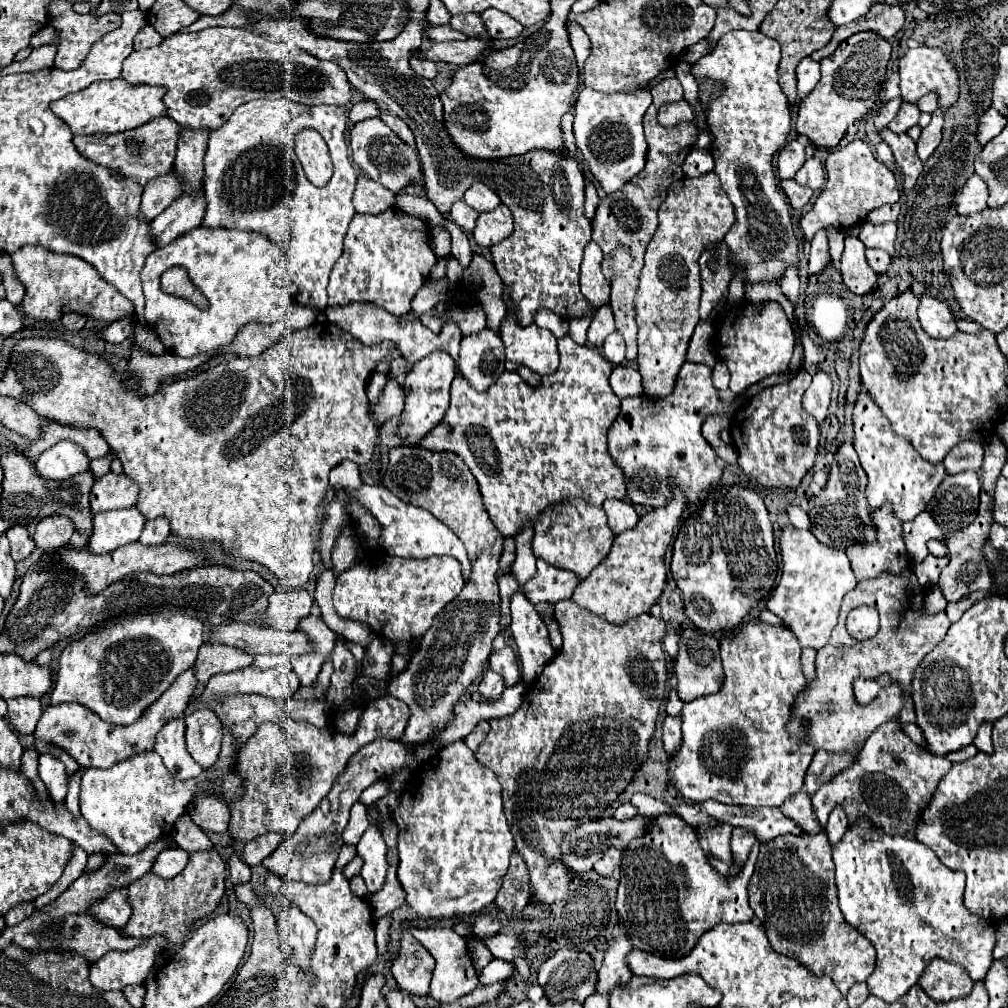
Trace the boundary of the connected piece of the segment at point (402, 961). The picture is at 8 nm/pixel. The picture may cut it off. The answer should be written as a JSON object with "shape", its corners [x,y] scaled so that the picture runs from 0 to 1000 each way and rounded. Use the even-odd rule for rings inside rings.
{"shape":[[[405,925],[397,931],[397,946],[389,950],[389,966],[399,982],[413,988],[425,988],[425,978],[431,962],[431,950]]]}

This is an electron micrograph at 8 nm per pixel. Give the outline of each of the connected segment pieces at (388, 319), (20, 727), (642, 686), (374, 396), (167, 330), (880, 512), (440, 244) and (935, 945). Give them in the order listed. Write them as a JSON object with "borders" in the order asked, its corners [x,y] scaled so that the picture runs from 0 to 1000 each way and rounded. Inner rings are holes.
{"borders":[[[[355,300],[355,302],[343,302],[343,304],[325,304],[323,306],[323,313],[329,321],[337,323],[339,327],[347,329],[351,335],[355,335],[359,341],[375,341],[379,337],[387,337],[393,339],[395,347],[399,349],[399,353],[411,361],[415,357],[419,357],[423,351],[431,349],[431,347],[442,347],[450,357],[454,355],[454,343],[456,343],[456,335],[458,329],[450,319],[442,319],[437,331],[431,331],[429,327],[425,327],[419,319],[415,312],[399,312],[393,313],[385,308],[381,308],[379,304],[373,304],[369,300]]],[[[20,690],[8,694],[6,698],[8,698],[8,716],[14,720],[14,724],[20,728],[32,728],[42,708],[40,694],[32,690]]],[[[565,595],[552,599],[552,615],[560,633],[558,645],[540,661],[536,673],[524,681],[520,696],[510,708],[486,714],[486,728],[472,744],[472,752],[494,770],[500,808],[510,827],[512,843],[524,859],[528,895],[538,899],[562,893],[565,875],[569,873],[556,847],[560,827],[579,815],[591,813],[627,776],[629,768],[643,752],[643,736],[649,730],[655,700],[661,696],[661,655],[657,647],[657,633],[661,629],[659,615],[637,609],[621,619],[609,621],[573,603]]],[[[371,369],[371,371],[369,371],[369,375],[367,375],[365,383],[363,383],[363,391],[365,391],[367,399],[375,401],[377,391],[379,391],[379,387],[381,387],[383,379],[385,379],[385,373],[383,373],[383,371],[375,371],[375,369]]],[[[196,224],[185,232],[181,232],[179,236],[175,236],[173,240],[169,240],[163,246],[153,248],[145,262],[143,268],[139,270],[141,276],[141,288],[145,294],[145,304],[143,304],[143,317],[145,321],[157,331],[157,335],[161,337],[161,341],[165,343],[167,349],[175,351],[175,353],[192,353],[198,349],[208,349],[214,347],[222,341],[228,341],[234,327],[238,323],[242,323],[248,317],[254,319],[262,319],[262,321],[270,321],[274,319],[282,306],[290,300],[292,296],[292,286],[288,276],[284,274],[284,252],[282,248],[268,240],[262,232],[256,230],[238,230],[238,228],[224,228],[224,226],[202,226]],[[171,264],[181,264],[187,268],[187,274],[190,278],[190,282],[204,294],[206,298],[206,306],[196,306],[194,302],[173,294],[173,292],[165,292],[159,286],[159,272]]],[[[877,500],[867,506],[867,522],[871,528],[869,540],[851,540],[839,546],[851,575],[871,571],[879,565],[893,569],[903,560],[893,520],[895,518],[885,510],[885,502]]],[[[435,228],[429,236],[429,246],[433,250],[433,254],[442,254],[446,252],[446,232],[442,228]]],[[[855,813],[841,821],[837,833],[827,839],[829,879],[833,891],[833,903],[845,919],[849,919],[869,940],[869,958],[861,968],[861,982],[877,994],[887,994],[897,988],[903,978],[913,972],[913,966],[921,960],[925,950],[935,950],[944,956],[952,956],[960,962],[962,970],[974,972],[984,956],[984,942],[988,937],[988,921],[958,903],[954,897],[956,867],[940,863],[931,855],[929,847],[915,835],[901,833],[897,829],[881,829],[865,823],[865,817]]]]}

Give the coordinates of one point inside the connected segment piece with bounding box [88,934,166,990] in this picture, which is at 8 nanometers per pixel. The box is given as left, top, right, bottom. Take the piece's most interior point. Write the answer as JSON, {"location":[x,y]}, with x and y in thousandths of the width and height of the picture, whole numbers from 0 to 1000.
{"location":[116,961]}

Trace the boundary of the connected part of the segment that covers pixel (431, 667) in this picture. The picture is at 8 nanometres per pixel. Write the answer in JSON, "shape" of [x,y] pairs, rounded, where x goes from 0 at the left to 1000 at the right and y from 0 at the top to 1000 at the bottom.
{"shape":[[[393,442],[387,446],[387,460],[385,468],[381,470],[381,482],[391,488],[401,498],[407,498],[411,502],[423,504],[429,508],[437,518],[440,518],[462,542],[464,554],[468,558],[468,573],[464,573],[462,581],[454,589],[452,595],[448,595],[429,617],[429,621],[419,631],[417,643],[409,649],[405,655],[405,661],[383,675],[383,687],[407,702],[407,714],[403,720],[403,726],[399,730],[399,736],[403,738],[431,738],[433,726],[442,722],[442,718],[450,712],[450,700],[456,696],[456,690],[462,687],[462,683],[478,671],[480,661],[484,659],[484,651],[488,647],[488,635],[496,627],[496,589],[494,589],[494,554],[498,550],[498,536],[500,532],[492,526],[488,516],[484,514],[484,508],[478,500],[478,492],[474,486],[474,478],[464,466],[464,462],[458,458],[456,452],[450,448],[429,448],[421,446],[417,442]]]}

